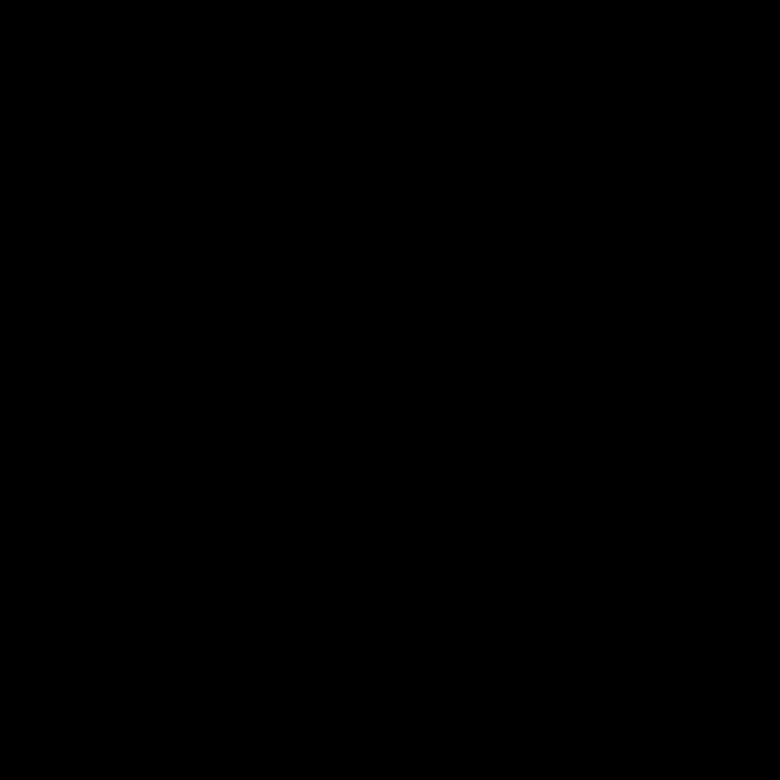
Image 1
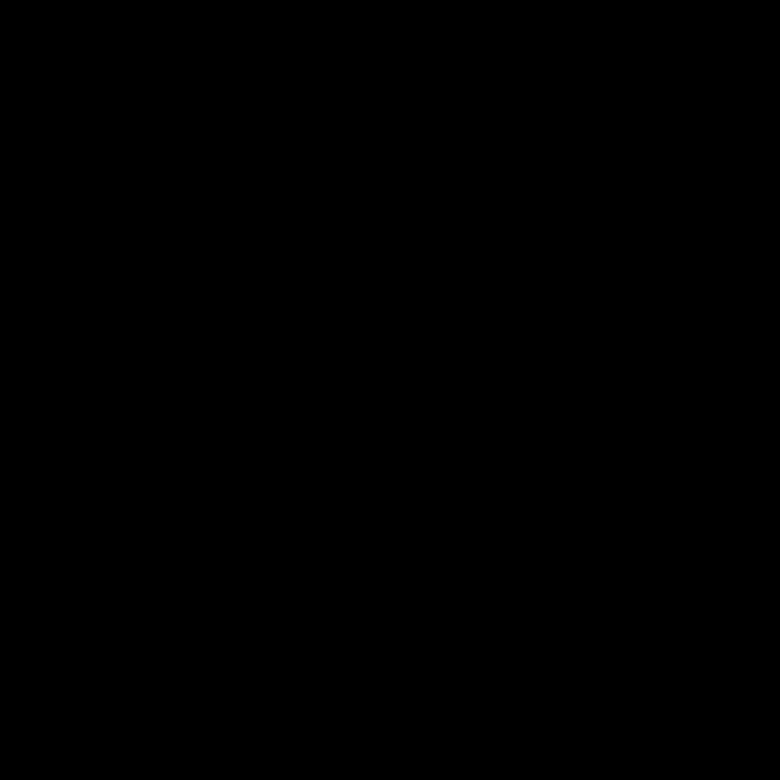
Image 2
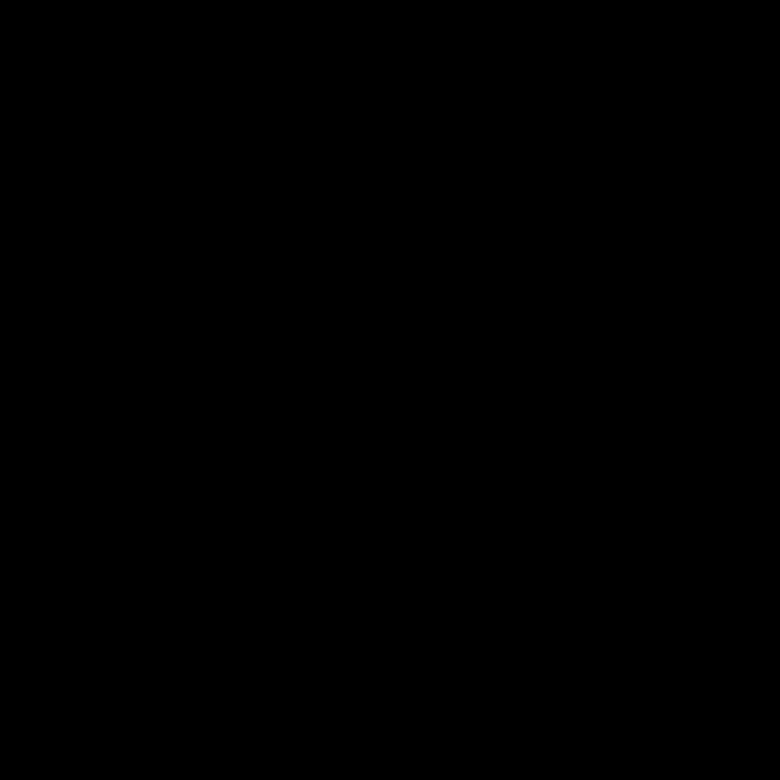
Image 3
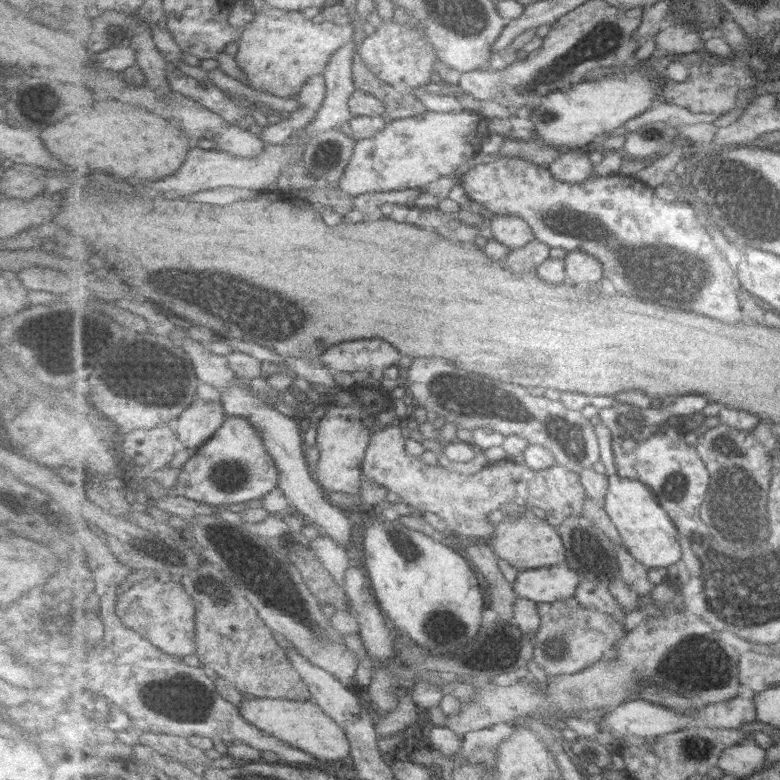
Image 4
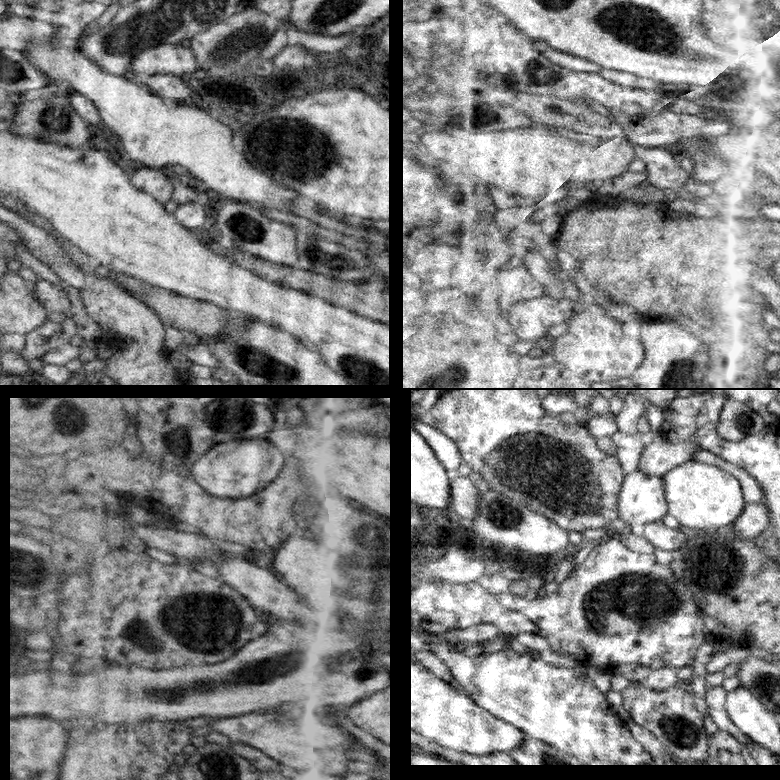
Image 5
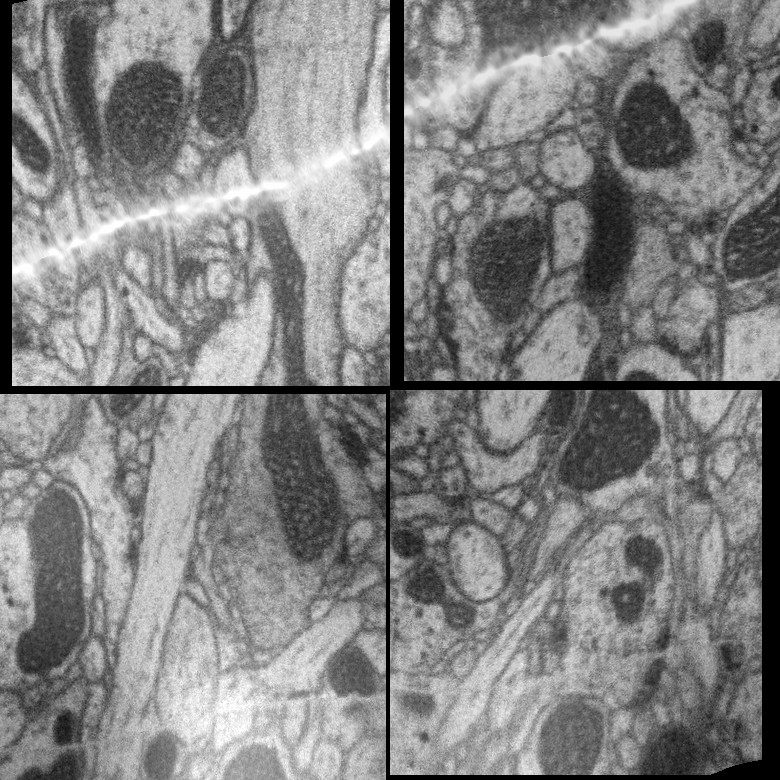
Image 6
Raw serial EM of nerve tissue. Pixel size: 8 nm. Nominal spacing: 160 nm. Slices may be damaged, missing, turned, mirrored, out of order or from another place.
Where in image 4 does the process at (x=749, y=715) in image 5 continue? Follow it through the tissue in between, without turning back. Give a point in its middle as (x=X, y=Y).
(x=743, y=761)

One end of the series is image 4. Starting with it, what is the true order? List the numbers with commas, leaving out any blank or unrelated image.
4, 6, 5

